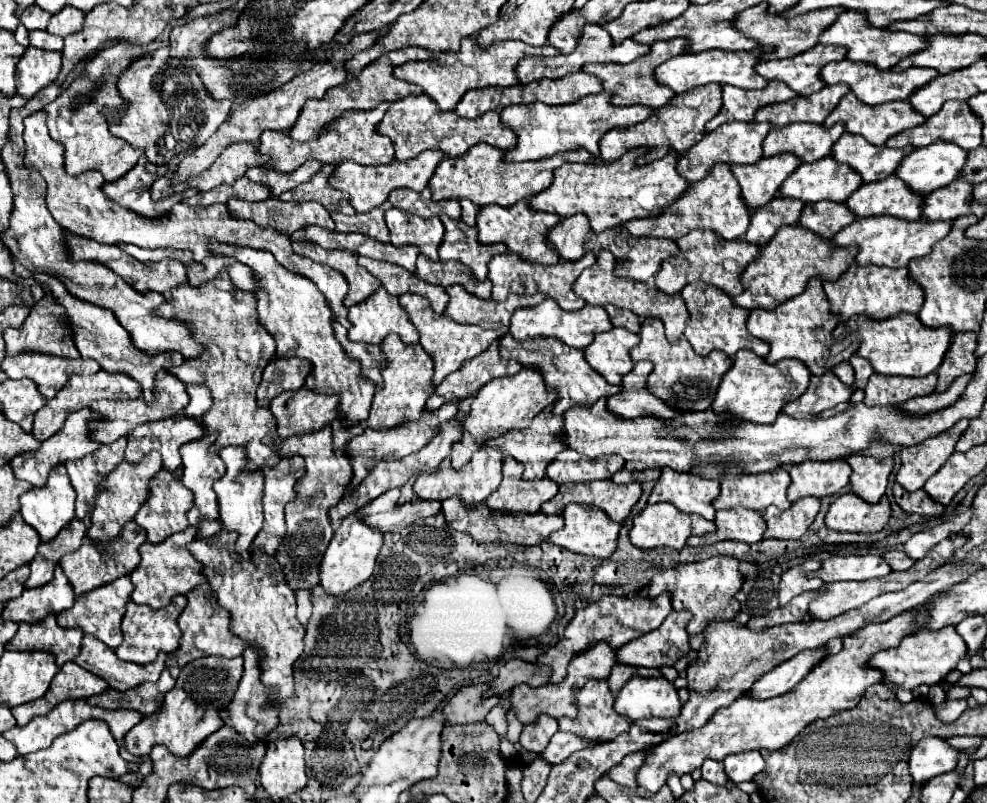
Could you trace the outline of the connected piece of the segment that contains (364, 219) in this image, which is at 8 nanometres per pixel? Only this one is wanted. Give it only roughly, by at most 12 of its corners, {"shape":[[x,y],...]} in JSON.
{"shape":[[385,207],[335,217],[337,231],[389,243]]}

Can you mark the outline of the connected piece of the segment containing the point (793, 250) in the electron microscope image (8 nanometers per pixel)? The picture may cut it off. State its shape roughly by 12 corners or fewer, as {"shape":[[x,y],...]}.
{"shape":[[781,227],[741,275],[739,307],[772,310],[809,279],[837,281],[857,247],[833,251]]}

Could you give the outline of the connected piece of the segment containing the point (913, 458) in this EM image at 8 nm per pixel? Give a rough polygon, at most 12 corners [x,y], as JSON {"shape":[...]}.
{"shape":[[955,423],[941,435],[901,451],[897,483],[917,491],[955,451],[967,429]]}

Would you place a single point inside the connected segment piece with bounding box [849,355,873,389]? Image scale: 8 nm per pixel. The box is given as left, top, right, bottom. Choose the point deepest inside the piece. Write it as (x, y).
(862, 370)

